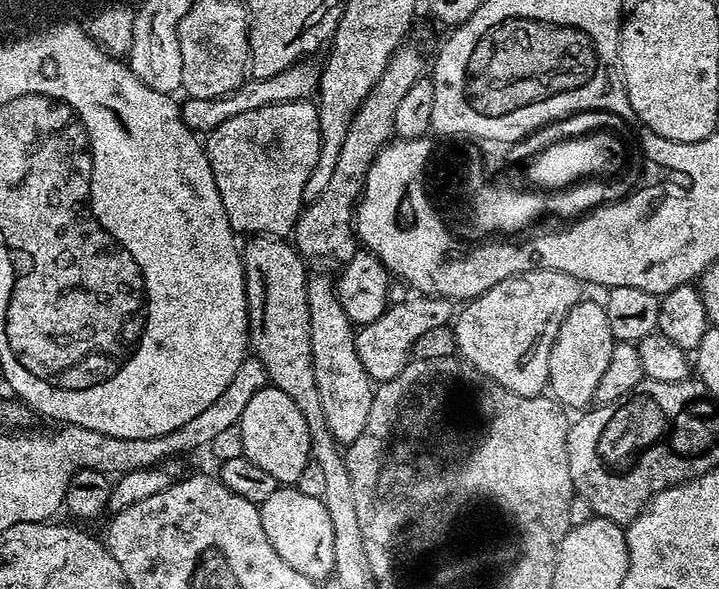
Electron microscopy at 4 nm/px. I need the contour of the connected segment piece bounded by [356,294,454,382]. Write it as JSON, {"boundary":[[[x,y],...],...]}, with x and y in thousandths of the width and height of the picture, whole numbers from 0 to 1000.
{"boundary":[[[579,499],[558,516],[547,516],[520,547],[505,552],[495,567],[495,593],[503,621],[519,647],[548,642],[567,620],[577,581],[595,560],[622,552],[631,537],[630,511],[599,499]]]}

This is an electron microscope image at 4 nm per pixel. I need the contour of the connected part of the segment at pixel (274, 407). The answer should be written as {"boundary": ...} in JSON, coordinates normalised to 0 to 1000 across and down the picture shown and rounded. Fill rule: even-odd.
{"boundary":[[[370,655],[364,662],[359,662],[359,669],[353,669],[353,676],[348,676],[348,683],[342,683],[342,696],[337,696],[332,723],[337,733],[339,772],[348,778],[348,784],[364,791],[364,798],[373,800],[374,805],[381,805],[385,823],[410,823],[412,813],[431,781],[434,767],[433,740],[427,733],[426,713],[409,681],[392,662]]]}

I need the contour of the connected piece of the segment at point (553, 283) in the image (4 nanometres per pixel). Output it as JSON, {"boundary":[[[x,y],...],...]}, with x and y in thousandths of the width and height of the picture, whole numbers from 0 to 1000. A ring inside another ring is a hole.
{"boundary":[[[741,453],[694,475],[638,525],[631,543],[638,603],[715,669],[752,671],[762,659],[765,594],[787,533],[809,508],[807,489],[808,477],[769,455]]]}

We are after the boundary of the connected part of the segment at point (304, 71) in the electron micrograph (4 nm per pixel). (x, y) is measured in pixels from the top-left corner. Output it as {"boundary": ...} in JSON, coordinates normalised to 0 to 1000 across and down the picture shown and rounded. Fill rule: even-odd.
{"boundary":[[[430,105],[406,109],[398,119],[392,119],[381,129],[363,129],[346,132],[339,143],[313,163],[298,166],[270,166],[261,163],[250,177],[250,192],[259,207],[259,214],[274,228],[291,228],[300,216],[309,212],[316,202],[327,200],[345,187],[376,180],[387,175],[409,175],[412,171],[433,171],[442,149],[442,115]]]}

